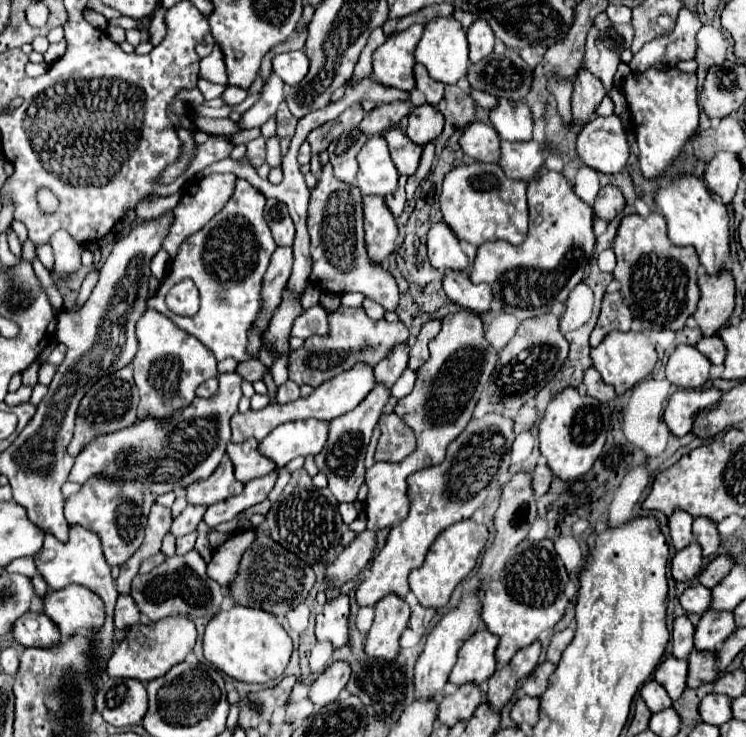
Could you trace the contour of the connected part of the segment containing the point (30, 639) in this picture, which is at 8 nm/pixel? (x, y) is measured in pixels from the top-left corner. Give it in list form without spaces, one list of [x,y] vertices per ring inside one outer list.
[[[35,593],[29,612],[18,617],[18,623],[14,623],[12,635],[22,647],[50,647],[60,641],[58,627],[42,613],[42,601]]]

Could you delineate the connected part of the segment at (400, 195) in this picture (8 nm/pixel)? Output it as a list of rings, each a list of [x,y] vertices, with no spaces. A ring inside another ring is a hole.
[[[400,177],[398,181],[398,189],[394,193],[390,193],[390,197],[386,197],[386,205],[388,209],[392,211],[394,217],[398,217],[404,209],[404,203],[406,203],[406,191],[404,191],[404,185],[406,185],[406,179],[408,177]]]

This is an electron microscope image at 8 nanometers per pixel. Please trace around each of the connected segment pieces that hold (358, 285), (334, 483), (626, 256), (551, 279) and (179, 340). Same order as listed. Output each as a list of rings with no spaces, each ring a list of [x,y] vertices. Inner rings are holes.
[[[328,163],[318,179],[318,185],[312,189],[310,195],[310,207],[308,207],[308,233],[310,233],[310,251],[312,251],[312,279],[320,285],[328,285],[332,293],[344,295],[350,291],[362,291],[368,299],[374,299],[380,303],[386,311],[396,311],[398,307],[398,285],[390,271],[386,271],[382,265],[374,265],[370,257],[366,257],[364,247],[364,227],[362,227],[362,193],[356,185],[342,183],[334,177],[332,165]]]
[[[376,385],[356,409],[330,421],[330,437],[326,439],[326,449],[322,449],[322,453],[314,455],[314,461],[316,461],[318,469],[328,477],[328,489],[338,499],[338,503],[354,503],[356,501],[356,495],[364,481],[364,471],[366,471],[364,469],[364,453],[370,443],[372,429],[376,427],[390,395],[392,395],[392,391],[386,385]]]
[[[650,213],[648,217],[628,215],[622,219],[616,239],[614,239],[614,253],[616,253],[616,269],[614,279],[622,285],[620,293],[634,313],[634,319],[642,323],[644,329],[672,329],[678,331],[684,327],[686,319],[696,311],[696,303],[700,297],[698,289],[698,255],[694,247],[676,247],[670,243],[666,235],[666,221],[660,213]]]
[[[544,167],[534,181],[528,181],[528,208],[526,241],[518,247],[506,241],[480,245],[470,271],[470,279],[474,283],[488,283],[496,305],[520,321],[548,313],[556,301],[564,303],[568,293],[580,283],[596,245],[592,233],[592,207],[576,197],[562,173]]]
[[[148,309],[136,325],[138,353],[132,361],[134,381],[140,389],[138,417],[150,415],[156,419],[168,419],[172,411],[182,409],[192,403],[200,383],[218,377],[216,357],[190,333],[180,331],[174,321],[166,315]]]

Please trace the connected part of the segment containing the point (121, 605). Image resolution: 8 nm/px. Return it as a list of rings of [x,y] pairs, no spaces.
[[[120,595],[116,601],[116,611],[114,611],[114,627],[116,631],[124,631],[126,627],[132,627],[140,621],[138,607],[134,605],[130,595]]]

